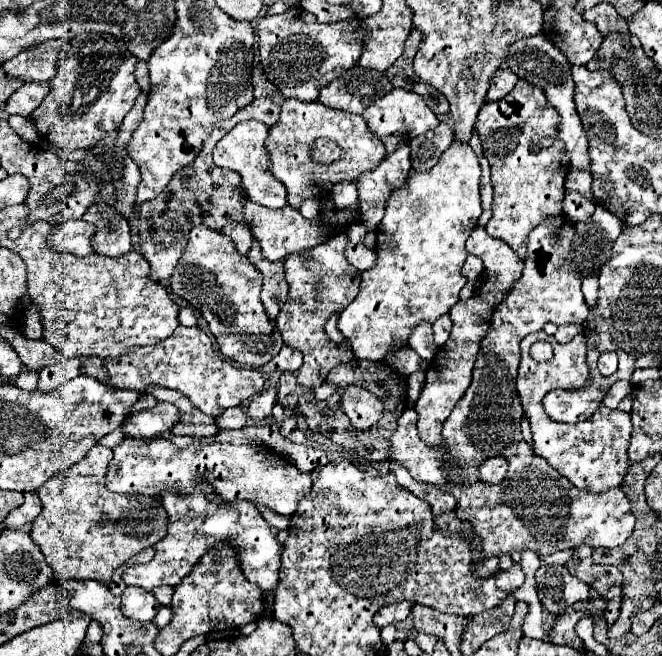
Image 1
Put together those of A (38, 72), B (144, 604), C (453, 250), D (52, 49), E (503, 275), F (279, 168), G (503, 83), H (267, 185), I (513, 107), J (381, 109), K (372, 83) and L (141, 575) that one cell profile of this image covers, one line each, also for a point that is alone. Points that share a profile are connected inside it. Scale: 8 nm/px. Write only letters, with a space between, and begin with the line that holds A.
A D
B
C
E
F
G
H
I
J
K
L

